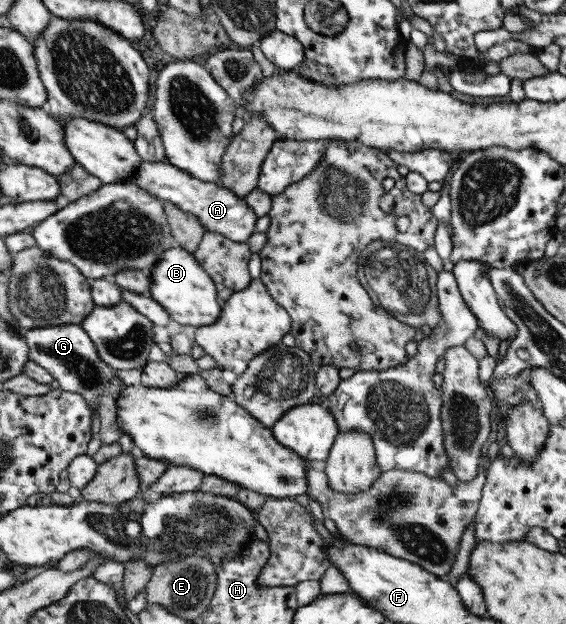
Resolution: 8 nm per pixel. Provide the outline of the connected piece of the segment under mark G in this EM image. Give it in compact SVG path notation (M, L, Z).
M61 324L44 328L31 328L21 333L27 345L27 357L33 363L49 372L54 377L55 386L69 393L77 393L85 401L90 412L91 435L99 430L99 413L101 393L109 393L113 400L119 398L123 382L115 377L115 370L99 358L98 350L83 328L75 324Z

